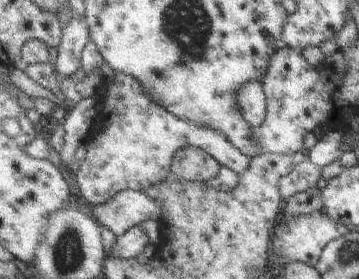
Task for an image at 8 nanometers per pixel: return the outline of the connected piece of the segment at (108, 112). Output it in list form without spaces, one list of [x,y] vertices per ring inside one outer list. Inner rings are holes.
[[[115,72],[114,78],[108,78],[103,82],[103,87],[97,91],[96,102],[99,105],[99,117],[97,127],[92,126],[89,137],[90,145],[87,148],[85,159],[79,162],[79,169],[75,174],[77,183],[77,194],[81,195],[88,203],[92,205],[102,205],[110,201],[116,194],[124,190],[134,190],[145,192],[152,185],[158,185],[165,182],[171,174],[174,157],[178,150],[188,148],[188,146],[198,146],[206,150],[217,158],[217,162],[222,168],[228,168],[240,178],[249,170],[251,157],[246,156],[225,134],[210,128],[210,126],[196,126],[193,122],[186,122],[186,119],[178,118],[178,115],[172,114],[164,106],[160,106],[142,86],[142,83],[132,76]]]

